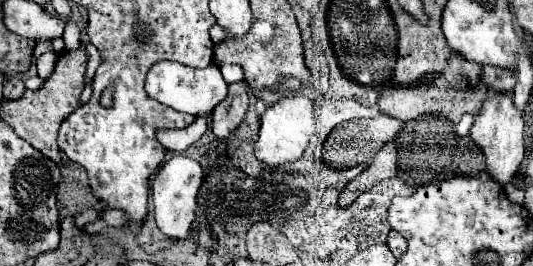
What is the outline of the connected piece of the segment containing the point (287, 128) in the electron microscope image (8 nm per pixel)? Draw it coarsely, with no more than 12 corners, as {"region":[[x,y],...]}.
{"region":[[280,98],[262,116],[254,156],[298,160],[316,134],[308,98]]}

